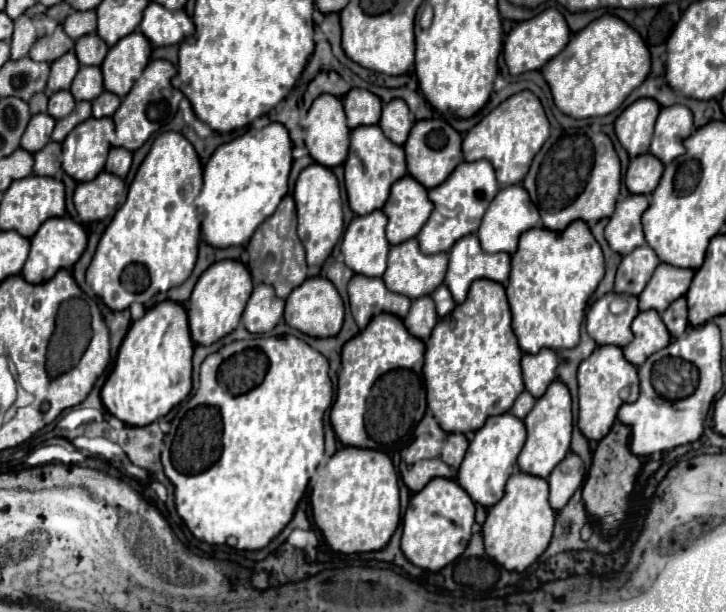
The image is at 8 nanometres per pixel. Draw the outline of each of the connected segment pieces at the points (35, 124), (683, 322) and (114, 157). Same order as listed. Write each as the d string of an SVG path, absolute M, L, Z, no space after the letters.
M36 114L32 116L22 140L20 140L20 148L24 148L26 152L34 154L40 148L44 148L44 144L50 142L50 134L56 126L56 120L48 114Z
M678 298L668 306L668 310L662 314L662 322L666 324L668 332L678 338L686 332L688 328L688 318L686 318L686 298Z
M112 148L110 150L108 162L106 162L106 172L126 178L130 166L132 166L132 152L128 152L126 148Z

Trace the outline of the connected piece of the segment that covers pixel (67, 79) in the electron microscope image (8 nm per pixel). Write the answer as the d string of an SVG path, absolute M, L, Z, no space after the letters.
M66 52L62 58L52 62L50 78L48 78L48 90L50 92L68 90L76 72L78 72L78 68L80 68L80 64L78 64L74 52Z

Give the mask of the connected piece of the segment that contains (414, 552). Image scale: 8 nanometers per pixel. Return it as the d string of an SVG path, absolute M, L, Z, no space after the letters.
M434 478L424 486L424 490L410 498L410 508L402 520L402 552L414 566L438 572L466 550L472 524L472 498L460 488L458 482L448 478Z

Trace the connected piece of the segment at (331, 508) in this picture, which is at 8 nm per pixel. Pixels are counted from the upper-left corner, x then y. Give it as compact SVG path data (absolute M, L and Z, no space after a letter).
M340 448L324 466L320 478L310 486L312 516L328 546L342 554L374 552L390 542L400 522L398 476L384 452Z

